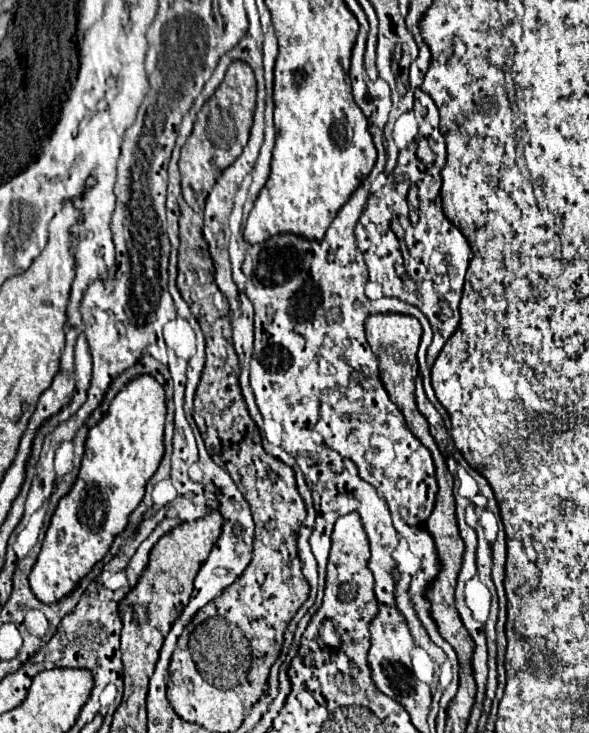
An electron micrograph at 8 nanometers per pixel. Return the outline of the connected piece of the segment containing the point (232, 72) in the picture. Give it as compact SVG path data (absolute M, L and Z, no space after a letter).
M233 62L225 74L225 80L217 88L211 100L205 102L203 110L197 114L197 122L193 134L189 136L187 144L181 150L179 170L181 170L181 184L183 184L183 198L187 200L189 208L195 214L203 214L205 200L217 182L217 176L225 168L237 160L243 150L243 138L247 142L249 130L253 124L253 110L255 110L255 76L253 70L245 62Z

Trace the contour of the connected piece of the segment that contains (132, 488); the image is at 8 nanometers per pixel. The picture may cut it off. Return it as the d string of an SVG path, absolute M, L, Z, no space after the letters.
M139 376L111 402L103 420L89 430L79 476L67 496L61 498L47 528L41 554L29 574L33 594L43 604L55 604L69 596L81 578L105 558L117 534L127 528L131 512L141 504L145 486L157 472L165 454L165 392L153 376Z

